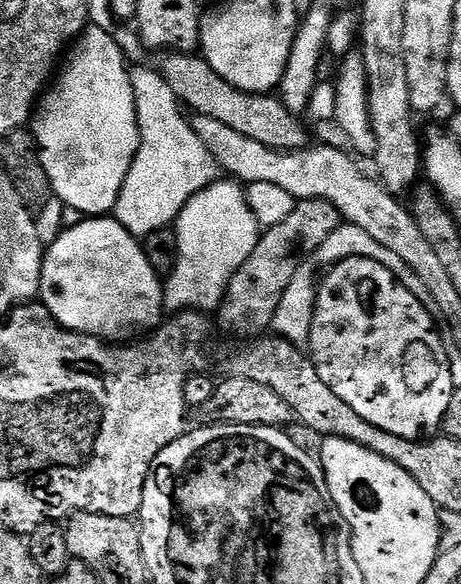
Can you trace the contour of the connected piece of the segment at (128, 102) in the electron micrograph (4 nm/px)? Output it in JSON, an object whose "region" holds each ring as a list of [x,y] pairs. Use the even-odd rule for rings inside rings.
{"region":[[[94,26],[84,28],[82,36],[74,41],[73,47],[66,53],[65,59],[61,64],[61,71],[54,77],[53,87],[38,101],[37,107],[33,113],[33,125],[34,124],[35,140],[39,143],[39,148],[37,147],[39,163],[42,164],[45,174],[49,178],[52,193],[60,198],[64,205],[83,212],[84,217],[94,218],[108,215],[115,207],[117,198],[121,194],[121,186],[125,182],[125,174],[129,174],[129,166],[133,162],[133,158],[139,149],[139,123],[137,122],[137,114],[135,113],[135,95],[133,94],[133,86],[131,85],[129,64],[123,55],[123,51],[117,46],[114,35],[112,35],[108,29]]]}

